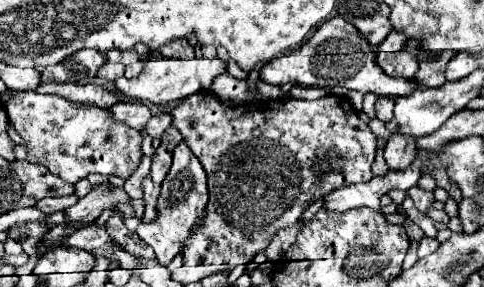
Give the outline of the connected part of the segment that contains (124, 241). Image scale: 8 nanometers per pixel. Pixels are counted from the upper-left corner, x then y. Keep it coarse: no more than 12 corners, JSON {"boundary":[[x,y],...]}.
{"boundary":[[121,216],[105,226],[125,252],[155,260],[153,248],[143,244],[135,232],[127,230]]}

